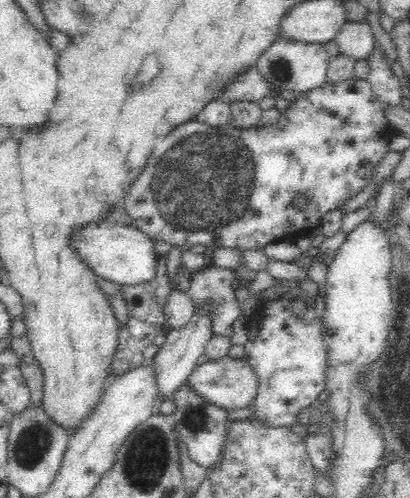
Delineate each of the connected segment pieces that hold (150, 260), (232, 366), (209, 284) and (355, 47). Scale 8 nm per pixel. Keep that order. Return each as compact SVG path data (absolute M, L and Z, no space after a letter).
M102 217L72 230L68 245L95 276L109 280L110 284L137 285L156 276L158 255L155 253L154 242L136 227L119 225L116 221Z
M222 357L198 364L186 380L185 387L202 397L206 402L224 410L238 410L249 406L256 394L256 375L243 359Z
M205 267L190 276L188 297L198 312L202 306L211 306L213 334L230 336L232 323L242 314L237 302L234 285L235 272L226 268Z
M346 20L344 26L336 33L333 41L338 44L339 54L364 59L372 52L373 44L376 42L372 28L364 22L350 22Z

